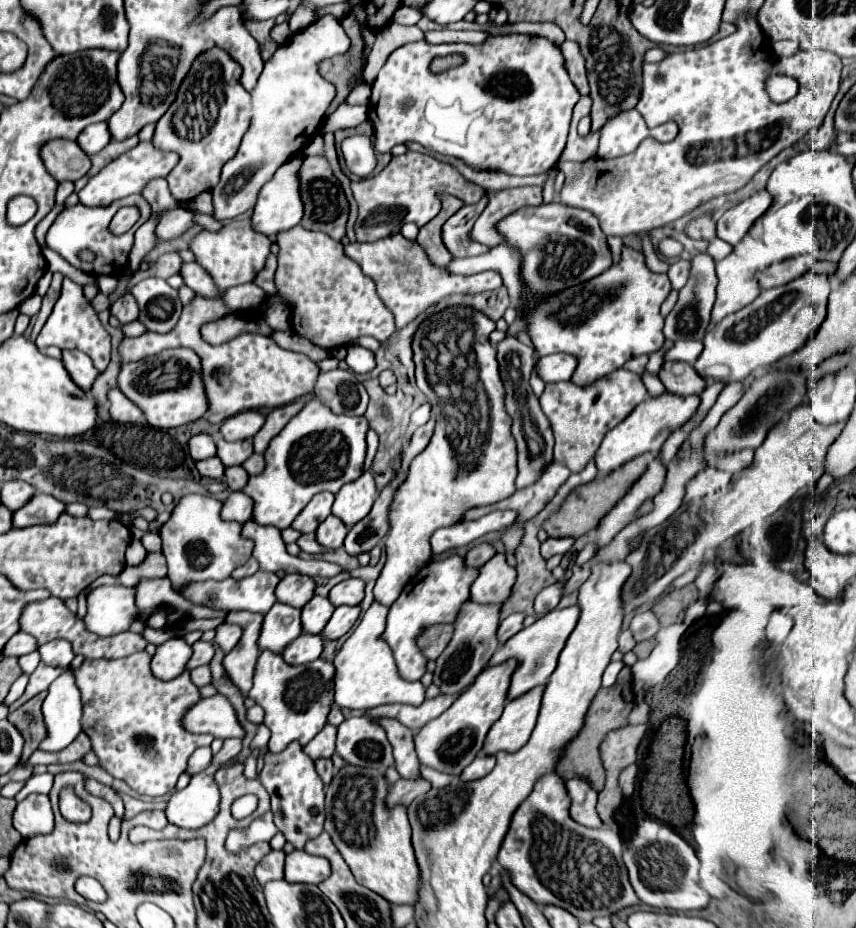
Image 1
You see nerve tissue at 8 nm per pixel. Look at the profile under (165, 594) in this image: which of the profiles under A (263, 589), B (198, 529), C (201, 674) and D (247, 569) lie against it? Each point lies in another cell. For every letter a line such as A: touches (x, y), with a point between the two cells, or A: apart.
A: touches (199, 603)
B: touches (171, 582)
C: apart
D: apart

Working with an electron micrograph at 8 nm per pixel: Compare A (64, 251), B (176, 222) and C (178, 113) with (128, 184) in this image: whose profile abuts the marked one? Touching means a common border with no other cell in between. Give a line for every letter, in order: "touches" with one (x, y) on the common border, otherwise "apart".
A: touches (110, 202)
B: apart
C: touches (168, 150)

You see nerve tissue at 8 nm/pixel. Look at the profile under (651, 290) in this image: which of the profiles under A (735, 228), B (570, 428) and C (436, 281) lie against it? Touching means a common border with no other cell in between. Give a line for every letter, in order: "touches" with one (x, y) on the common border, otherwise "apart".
A: apart
B: touches (593, 383)
C: touches (476, 272)

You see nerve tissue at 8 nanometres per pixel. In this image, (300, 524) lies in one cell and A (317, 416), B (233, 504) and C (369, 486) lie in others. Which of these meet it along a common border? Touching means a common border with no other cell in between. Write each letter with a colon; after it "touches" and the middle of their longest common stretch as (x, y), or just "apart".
A: touches (309, 501)
B: apart
C: touches (332, 504)

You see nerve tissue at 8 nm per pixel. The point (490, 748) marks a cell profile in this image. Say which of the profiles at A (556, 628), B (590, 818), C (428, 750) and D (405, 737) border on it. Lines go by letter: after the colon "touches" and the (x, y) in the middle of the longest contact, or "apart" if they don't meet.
A: touches (526, 692)
B: apart
C: touches (491, 726)
D: apart

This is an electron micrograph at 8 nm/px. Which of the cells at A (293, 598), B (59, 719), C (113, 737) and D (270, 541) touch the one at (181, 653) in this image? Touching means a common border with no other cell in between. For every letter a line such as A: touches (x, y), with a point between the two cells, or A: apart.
A: apart
B: apart
C: touches (162, 678)
D: apart

